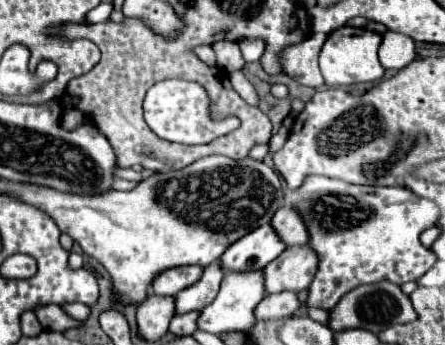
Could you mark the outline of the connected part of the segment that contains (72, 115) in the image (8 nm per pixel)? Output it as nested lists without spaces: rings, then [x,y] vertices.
[[[71,109],[61,118],[61,126],[67,130],[73,130],[84,122],[84,114],[77,109]]]

